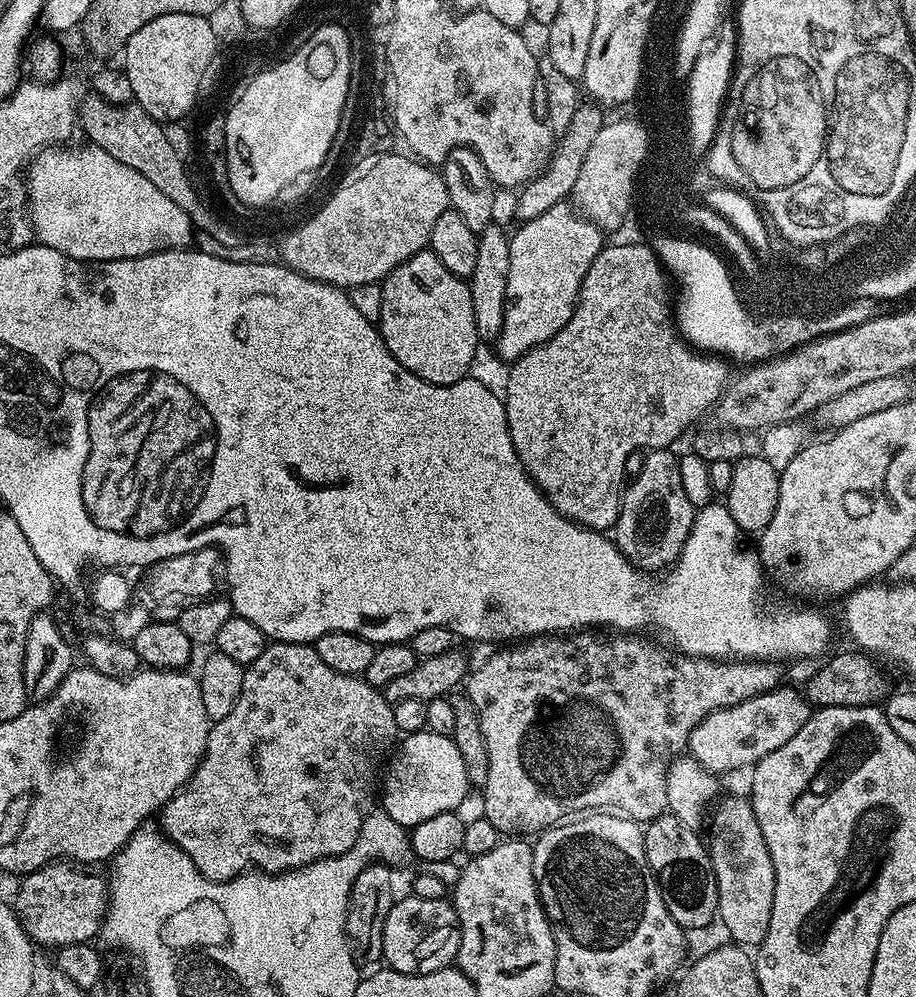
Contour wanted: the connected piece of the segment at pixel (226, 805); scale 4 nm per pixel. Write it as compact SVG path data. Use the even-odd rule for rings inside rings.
M269 643L264 652L258 654L256 661L245 667L242 694L238 694L234 710L230 710L226 718L215 721L209 727L204 757L192 777L176 791L176 797L164 805L158 816L159 827L168 839L174 841L183 852L190 854L194 866L198 866L198 870L207 880L233 880L249 866L273 874L291 872L294 868L304 868L316 860L346 854L352 849L354 842L358 842L358 834L362 830L364 819L373 811L372 799L375 796L377 799L378 796L378 777L397 736L394 710L381 689L359 676L338 674L338 670L330 670L330 666L326 666L326 662L318 658L312 644Z

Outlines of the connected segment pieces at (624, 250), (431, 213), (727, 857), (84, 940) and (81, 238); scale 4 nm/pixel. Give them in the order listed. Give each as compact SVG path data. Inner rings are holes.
M644 242L628 243L609 243L600 251L598 258L594 258L590 270L586 270L586 278L580 287L580 298L576 302L576 309L572 312L570 322L566 322L566 326L562 326L562 330L558 330L558 334L554 334L554 338L550 338L542 346L530 350L509 367L512 369L508 372L508 385L505 386L504 392L502 391L510 438L514 442L514 450L518 454L522 466L530 474L532 481L563 516L575 520L577 524L583 524L585 528L595 528L596 531L602 533L607 533L616 527L622 493L626 487L624 467L627 466L632 452L638 451L639 448L652 450L657 446L672 446L672 443L708 407L709 411L717 403L730 380L727 368L729 365L721 357L693 350L682 339L674 319L674 292L673 289L672 292L668 289L669 277L655 251Z
M408 154L394 155L377 156L359 173L352 188L344 188L344 192L340 192L340 196L336 196L328 208L323 208L324 212L315 209L320 216L313 211L305 224L286 233L284 241L278 244L279 259L306 278L347 290L383 281L397 266L406 262L406 258L425 251L434 222L438 222L438 218L442 218L442 214L450 208L446 182L435 167Z
M728 796L724 801L722 800L723 799L711 809L710 824L712 820L712 829L709 830L708 836L706 835L708 856L712 859L712 869L714 870L714 878L718 886L718 906L716 907L718 920L719 923L724 923L725 930L732 935L729 937L731 937L735 943L741 946L749 946L748 944L752 944L751 946L759 946L766 938L766 930L770 930L770 910L774 910L774 862L770 862L770 850L766 850L766 838L762 838L762 826L758 826L758 818L752 809L751 799L744 797L743 800L740 796Z
M53 862L21 879L24 881L16 892L14 911L37 945L59 950L71 944L87 944L101 935L110 907L110 888L92 872L72 862Z
M53 146L46 148L36 155L36 159L26 169L26 187L28 189L28 206L34 236L39 243L58 250L62 255L69 256L75 260L121 260L122 258L138 258L155 252L169 252L171 248L186 248L193 243L194 231L192 232L192 220L179 208L173 197L158 190L152 182L137 170L124 166L117 158L112 158L106 150L95 146L86 148L68 148L72 146Z

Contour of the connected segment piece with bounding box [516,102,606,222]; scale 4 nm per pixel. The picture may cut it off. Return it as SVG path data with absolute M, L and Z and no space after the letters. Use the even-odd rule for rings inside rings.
M584 102L577 106L574 110L574 118L570 118L568 125L559 133L542 171L519 189L520 197L516 200L517 221L538 218L538 214L546 214L550 206L558 206L571 197L574 182L578 182L578 173L582 170L582 162L586 162L586 154L604 123L606 123L605 113L597 105Z

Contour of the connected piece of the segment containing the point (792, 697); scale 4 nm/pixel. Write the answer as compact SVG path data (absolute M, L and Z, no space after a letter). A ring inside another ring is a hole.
M777 686L749 700L741 700L728 708L714 710L694 726L688 735L687 755L693 756L701 766L713 774L751 769L766 754L786 746L802 726L806 726L810 705L799 687Z

